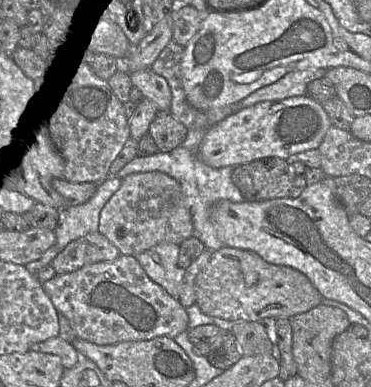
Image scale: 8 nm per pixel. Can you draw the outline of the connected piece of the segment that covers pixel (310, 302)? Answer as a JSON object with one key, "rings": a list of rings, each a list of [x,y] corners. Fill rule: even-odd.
{"rings":[[[223,246],[212,253],[194,284],[196,303],[211,317],[230,323],[260,321],[264,318],[291,318],[323,303],[323,296],[301,271],[274,265],[249,250]]]}

